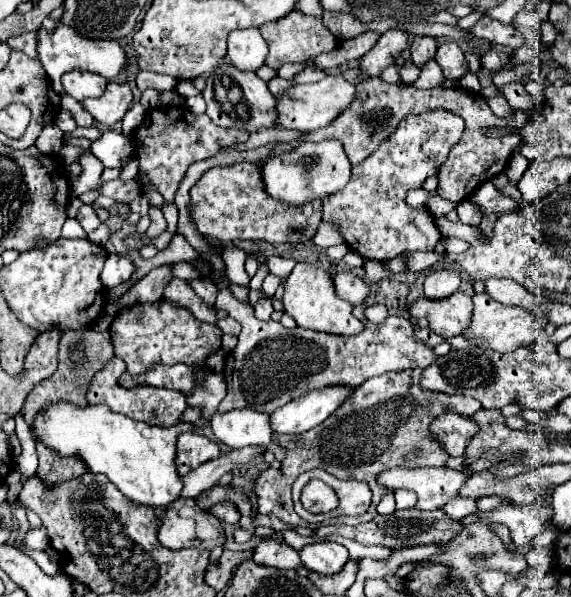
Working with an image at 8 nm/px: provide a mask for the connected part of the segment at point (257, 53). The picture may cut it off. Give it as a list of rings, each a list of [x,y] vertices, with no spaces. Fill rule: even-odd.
[[[258,29],[232,31],[228,35],[228,61],[240,71],[258,71],[268,55],[268,45]]]

